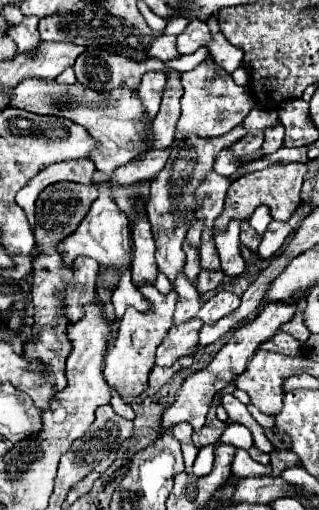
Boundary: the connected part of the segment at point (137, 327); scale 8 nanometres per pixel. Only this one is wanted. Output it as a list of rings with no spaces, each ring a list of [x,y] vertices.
[[[139,285],[141,295],[151,303],[149,311],[139,313],[137,309],[127,309],[119,321],[119,331],[115,343],[107,349],[105,355],[105,381],[119,391],[123,401],[133,403],[133,397],[139,397],[147,389],[149,371],[155,365],[155,349],[167,335],[169,327],[173,325],[173,311],[177,303],[175,291],[161,295],[155,285]]]

